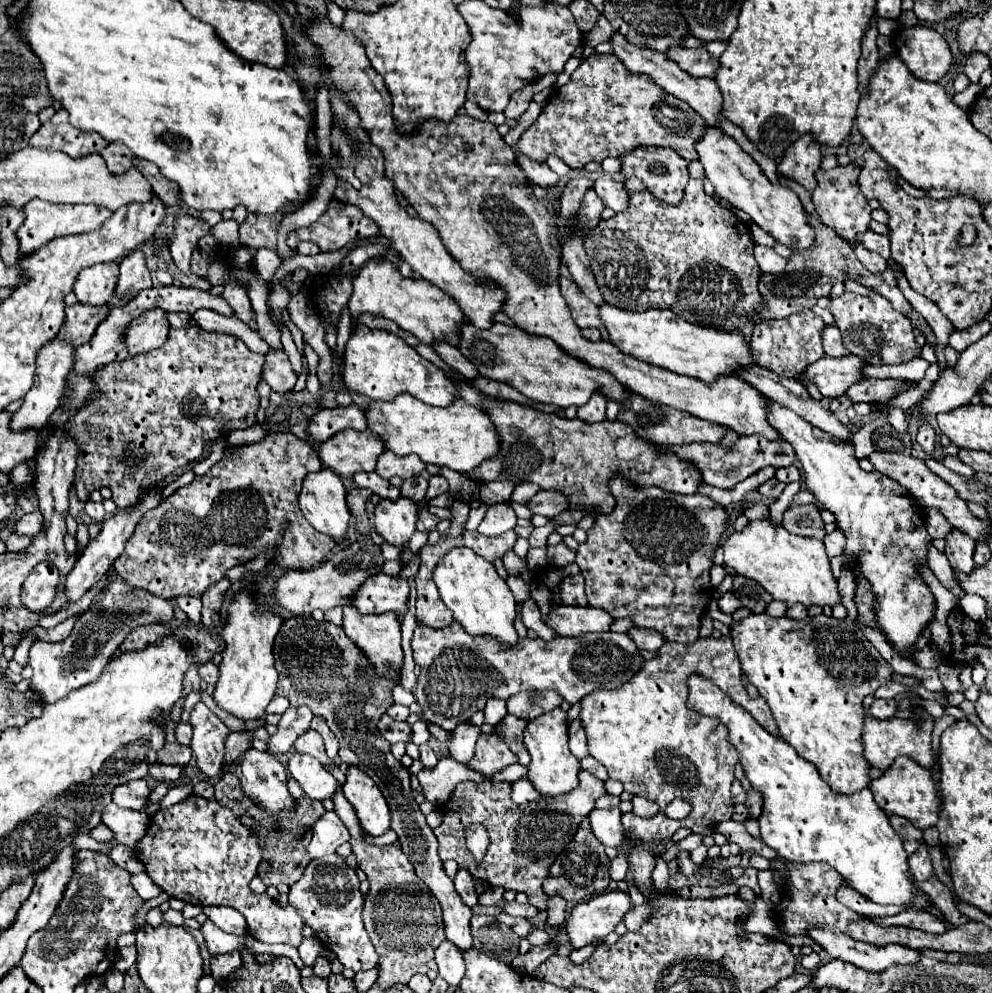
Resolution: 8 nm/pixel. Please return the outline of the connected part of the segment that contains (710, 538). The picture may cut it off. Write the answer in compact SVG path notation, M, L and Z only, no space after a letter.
M627 480L621 482L615 510L605 516L595 516L595 524L591 526L591 532L587 532L585 544L581 544L576 552L575 562L585 576L589 606L603 608L613 618L631 618L639 628L653 628L669 642L693 644L699 638L697 620L701 622L713 594L709 570L713 566L715 548L721 546L729 528L729 512L703 494L667 494L657 486L643 486L639 496L635 486Z

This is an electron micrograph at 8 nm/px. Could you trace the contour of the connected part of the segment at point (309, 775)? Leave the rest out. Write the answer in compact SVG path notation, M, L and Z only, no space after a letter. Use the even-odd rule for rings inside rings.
M293 752L287 762L287 768L289 774L301 784L303 792L313 800L331 798L335 788L339 786L335 778L319 764L319 760L309 754Z

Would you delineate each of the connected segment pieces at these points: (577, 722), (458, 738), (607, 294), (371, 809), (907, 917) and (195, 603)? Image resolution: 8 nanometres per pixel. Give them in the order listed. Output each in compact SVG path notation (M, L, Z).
M575 718L569 724L569 748L577 758L585 758L589 756L587 752L587 738L585 738L585 730L581 726L581 718Z
M463 722L463 726L455 726L455 730L451 732L451 744L449 744L451 756L457 762L467 764L471 760L479 734L481 734L481 730L469 722Z
M689 180L683 202L675 206L659 202L647 190L629 190L629 198L629 210L611 220L603 220L595 230L591 230L583 244L605 302L631 312L667 308L691 324L723 330L737 328L749 340L755 326L751 322L751 314L763 306L763 298L757 290L761 270L753 256L755 244L751 240L749 228L713 196L705 194L701 180Z
M349 766L347 770L347 782L343 784L343 794L345 798L355 806L355 812L361 820L361 826L367 834L371 836L381 836L383 832L387 832L391 828L391 812L389 812L389 806L381 794L381 790L375 786L375 782L359 768L355 766Z
M901 910L895 916L883 916L883 918L871 918L871 920L875 920L875 924L879 926L907 926L907 928L913 926L917 930L931 932L931 934L943 934L947 930L943 920L939 920L929 912L919 912L919 910Z
M183 596L183 598L175 598L177 606L187 612L187 616L193 620L193 622L199 622L201 620L201 598L193 598L193 596Z

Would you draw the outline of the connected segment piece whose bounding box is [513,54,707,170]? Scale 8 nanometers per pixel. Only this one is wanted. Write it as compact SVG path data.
M597 54L585 58L569 82L551 94L537 122L513 150L537 162L555 154L573 170L641 146L667 146L693 162L697 160L695 142L703 138L703 130L707 130L705 120L687 102L673 98L645 74L631 74L617 56Z

